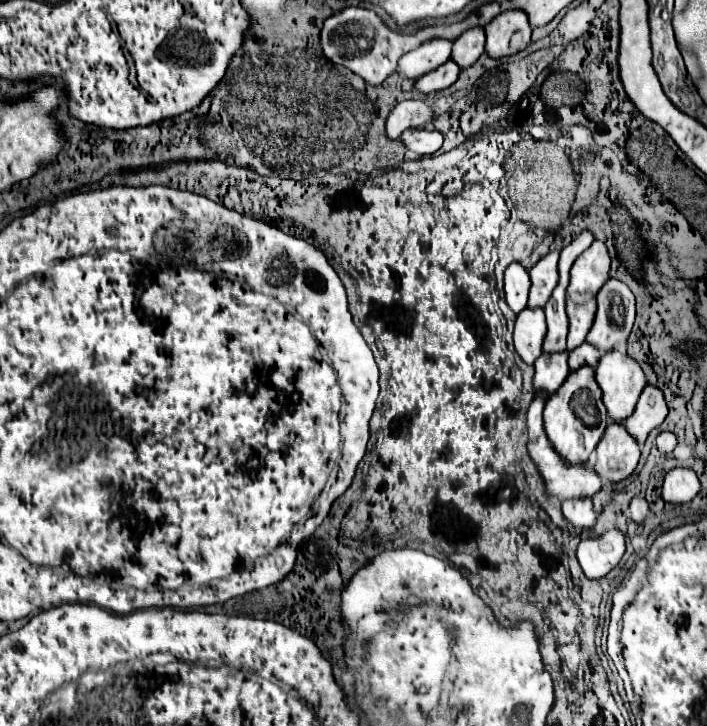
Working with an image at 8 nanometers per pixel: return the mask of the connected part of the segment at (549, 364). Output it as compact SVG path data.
M556 352L556 354L542 354L534 362L536 374L534 374L534 390L544 390L548 396L554 394L560 384L566 380L570 368L568 368L568 352Z

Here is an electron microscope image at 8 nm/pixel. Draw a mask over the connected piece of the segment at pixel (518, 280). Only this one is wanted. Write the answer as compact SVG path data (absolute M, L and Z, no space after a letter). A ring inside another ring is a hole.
M512 262L504 272L504 296L514 314L522 312L528 302L530 276L522 262Z

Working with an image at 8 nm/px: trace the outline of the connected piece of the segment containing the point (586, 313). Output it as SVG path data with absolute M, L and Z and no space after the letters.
M596 240L580 258L574 262L570 270L570 286L566 292L566 312L570 318L570 332L568 332L568 350L574 350L586 340L586 334L592 326L594 312L596 312L596 292L602 288L602 284L610 278L610 254L604 242Z

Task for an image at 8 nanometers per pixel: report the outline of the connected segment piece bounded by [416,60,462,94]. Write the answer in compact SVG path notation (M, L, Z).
M448 60L444 62L440 68L420 76L420 80L416 80L416 88L422 92L422 94L430 94L430 92L438 92L438 90L444 90L448 88L450 84L454 84L460 76L460 66L454 64L454 60Z

